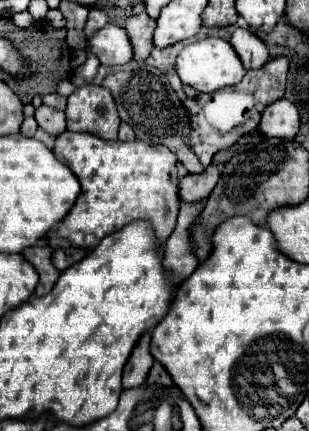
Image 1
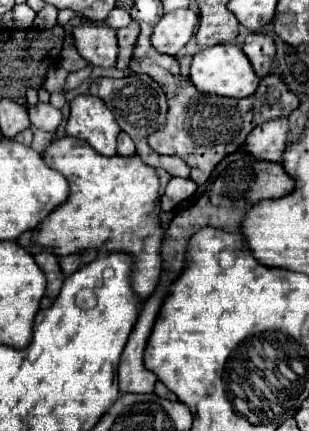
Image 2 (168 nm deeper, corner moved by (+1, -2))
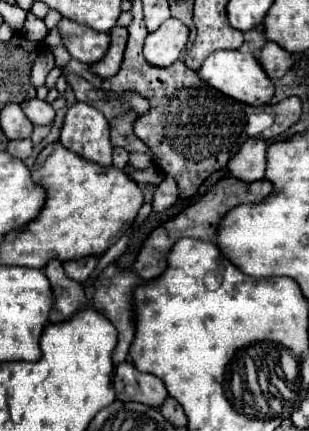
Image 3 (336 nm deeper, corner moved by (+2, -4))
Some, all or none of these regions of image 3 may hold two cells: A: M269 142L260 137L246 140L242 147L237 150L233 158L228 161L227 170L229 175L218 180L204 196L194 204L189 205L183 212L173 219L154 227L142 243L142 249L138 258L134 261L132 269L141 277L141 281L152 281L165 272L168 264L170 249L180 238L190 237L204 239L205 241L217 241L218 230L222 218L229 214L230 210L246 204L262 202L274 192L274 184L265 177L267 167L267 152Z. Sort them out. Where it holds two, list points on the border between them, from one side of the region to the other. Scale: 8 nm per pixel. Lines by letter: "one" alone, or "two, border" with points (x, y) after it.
A: two, border (229, 175), (231, 174), (246, 181), (264, 177)

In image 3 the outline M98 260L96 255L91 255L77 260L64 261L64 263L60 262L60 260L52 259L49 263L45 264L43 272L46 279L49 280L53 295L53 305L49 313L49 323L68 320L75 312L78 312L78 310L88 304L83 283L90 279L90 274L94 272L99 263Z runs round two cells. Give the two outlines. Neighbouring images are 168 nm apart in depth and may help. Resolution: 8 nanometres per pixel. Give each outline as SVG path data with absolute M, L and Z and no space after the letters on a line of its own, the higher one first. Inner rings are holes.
M91 255L77 260L64 261L63 269L66 276L69 276L70 279L75 282L84 283L90 279L90 274L94 272L99 263L98 260L96 255Z
M52 259L43 269L52 288L53 305L49 313L49 323L68 320L75 312L88 304L83 283L66 276L63 263Z

